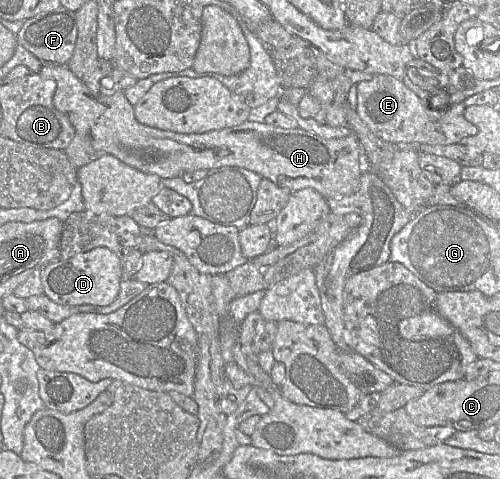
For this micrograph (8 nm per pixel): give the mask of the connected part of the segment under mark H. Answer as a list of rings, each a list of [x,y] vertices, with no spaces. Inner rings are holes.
[[[43,64],[39,74],[56,81],[53,104],[68,116],[76,134],[95,150],[112,155],[141,172],[168,179],[197,170],[237,166],[291,192],[313,188],[326,199],[342,198],[359,188],[365,165],[362,147],[353,132],[343,138],[327,139],[300,127],[285,129],[246,120],[237,126],[205,133],[177,133],[139,123],[134,106],[123,91],[110,96],[94,94],[67,65]]]

